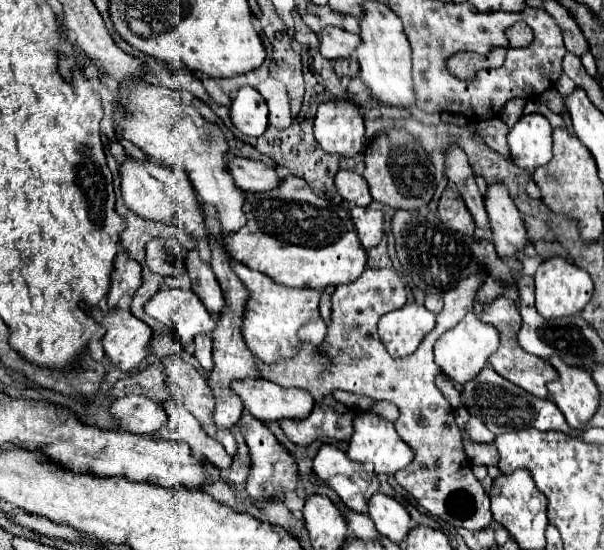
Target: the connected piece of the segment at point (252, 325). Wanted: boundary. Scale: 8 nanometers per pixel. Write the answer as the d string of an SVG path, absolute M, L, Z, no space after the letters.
M235 260L231 262L231 266L233 266L233 272L241 278L241 282L245 284L245 288L249 292L249 300L247 300L245 314L243 314L243 324L241 324L241 334L245 338L247 348L255 356L263 358L265 362L273 362L279 356L281 358L293 356L299 348L297 330L305 322L319 318L321 290L281 286L281 284L273 282L269 276L265 276L261 272L253 272L245 264L235 262Z

